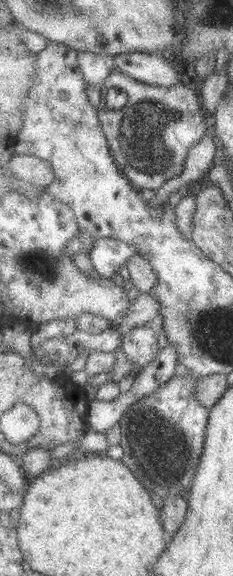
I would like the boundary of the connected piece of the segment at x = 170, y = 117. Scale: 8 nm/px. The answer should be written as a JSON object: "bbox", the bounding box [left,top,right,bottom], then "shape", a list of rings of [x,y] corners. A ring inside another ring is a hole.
{"bbox":[100,67,208,190],"shape":[[[116,67],[102,89],[105,97],[111,88],[126,91],[129,96],[128,104],[121,110],[113,110],[106,100],[100,110],[102,126],[108,134],[116,161],[140,190],[163,188],[169,180],[183,174],[191,149],[199,146],[208,135],[204,101],[197,90],[183,83],[172,87],[152,85]]]}

